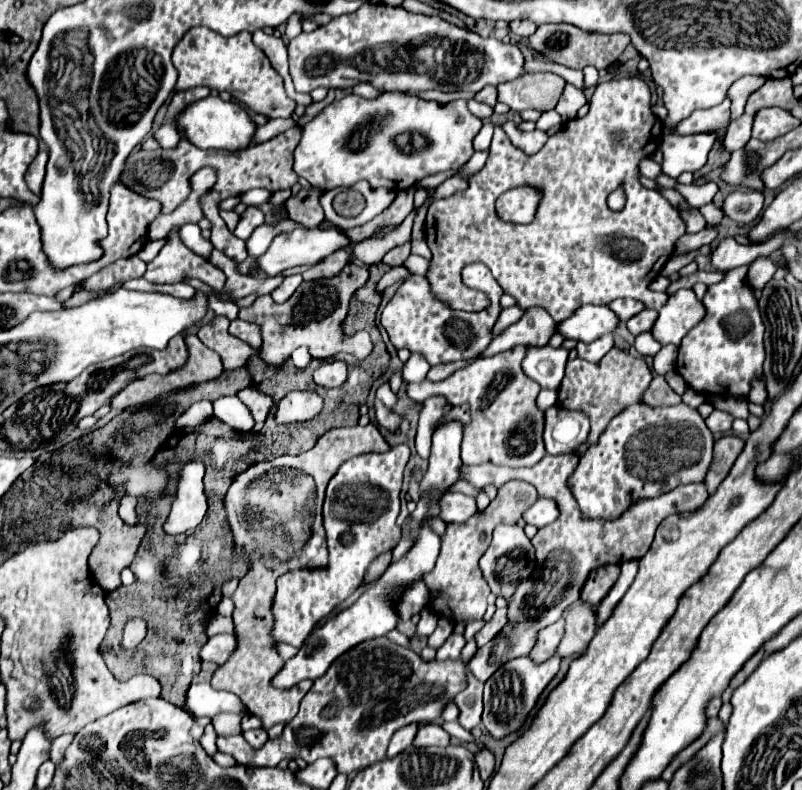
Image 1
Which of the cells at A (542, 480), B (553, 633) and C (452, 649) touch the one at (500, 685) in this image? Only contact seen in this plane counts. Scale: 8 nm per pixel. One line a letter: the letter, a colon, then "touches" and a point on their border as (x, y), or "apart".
A: touches (502, 666)
B: touches (539, 663)
C: apart

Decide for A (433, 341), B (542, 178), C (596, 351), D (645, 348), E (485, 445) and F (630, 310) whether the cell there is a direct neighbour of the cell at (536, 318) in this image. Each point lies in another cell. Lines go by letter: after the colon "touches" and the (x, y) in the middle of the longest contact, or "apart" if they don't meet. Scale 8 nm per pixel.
A: touches (488, 346)
B: touches (545, 310)
C: apart
D: apart
E: touches (503, 351)
F: apart

